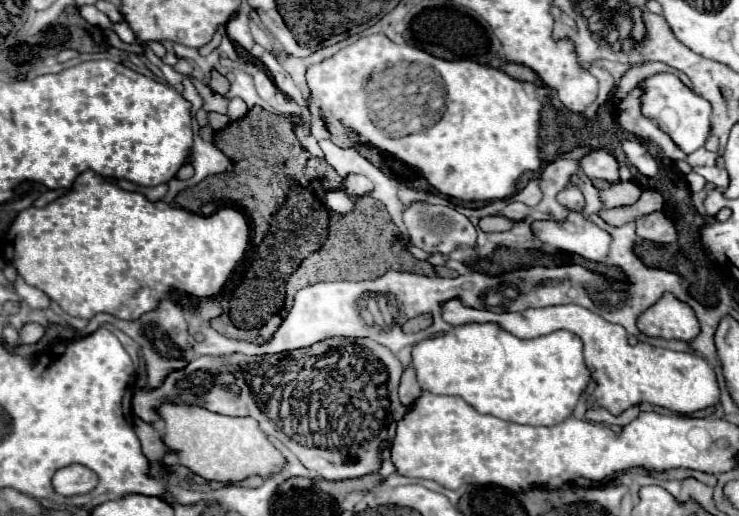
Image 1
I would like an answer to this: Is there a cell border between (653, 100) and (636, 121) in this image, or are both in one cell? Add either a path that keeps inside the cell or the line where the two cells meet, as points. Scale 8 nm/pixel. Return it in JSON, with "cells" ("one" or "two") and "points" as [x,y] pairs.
{"cells":"two","points":[[641,85],[645,90],[642,100],[644,116],[655,120],[658,126],[666,134],[669,134],[670,138],[687,155]]}

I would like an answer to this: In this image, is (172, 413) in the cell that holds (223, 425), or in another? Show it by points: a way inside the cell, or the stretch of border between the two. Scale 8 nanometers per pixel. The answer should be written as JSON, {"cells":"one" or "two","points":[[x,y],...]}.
{"cells":"one","points":[[196,424]]}

